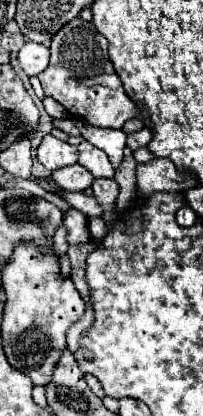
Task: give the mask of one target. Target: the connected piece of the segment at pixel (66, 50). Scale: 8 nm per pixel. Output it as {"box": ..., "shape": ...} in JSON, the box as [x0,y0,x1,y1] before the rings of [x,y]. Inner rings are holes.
{"box":[37,17,139,129],"shape":[[[75,17],[65,23],[51,39],[51,61],[49,67],[37,75],[47,97],[59,101],[71,115],[83,117],[87,123],[97,127],[121,129],[127,119],[139,117],[137,105],[127,97],[121,79],[117,77],[109,55],[107,39],[97,29]]]}

